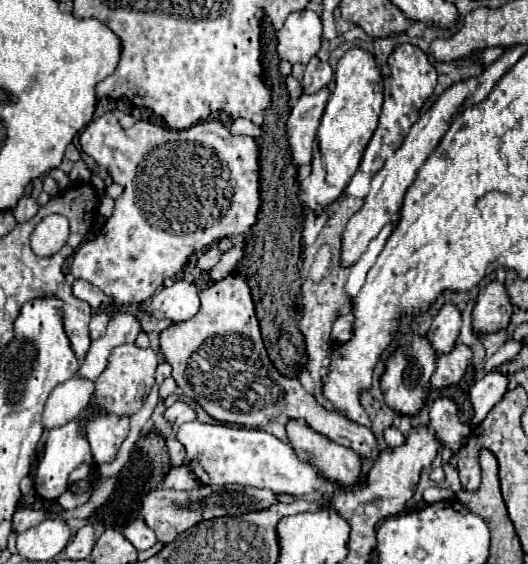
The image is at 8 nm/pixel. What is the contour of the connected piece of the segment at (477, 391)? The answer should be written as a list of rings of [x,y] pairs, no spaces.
[[[493,370],[471,386],[469,396],[473,402],[473,410],[475,410],[475,414],[471,418],[471,426],[479,426],[485,420],[485,416],[491,412],[491,408],[497,402],[501,402],[501,398],[507,392],[507,384],[509,384],[509,378],[497,370]]]

